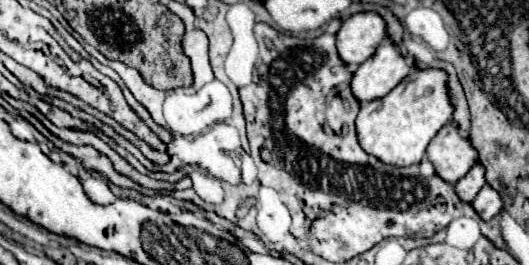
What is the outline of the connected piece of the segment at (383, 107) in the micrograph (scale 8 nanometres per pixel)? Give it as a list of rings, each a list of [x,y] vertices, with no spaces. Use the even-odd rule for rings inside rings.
[[[414,68],[394,90],[384,98],[362,102],[356,116],[356,136],[360,148],[376,156],[384,164],[392,166],[410,166],[418,164],[424,158],[428,142],[436,132],[452,120],[454,106],[448,102],[448,76],[442,70]]]

